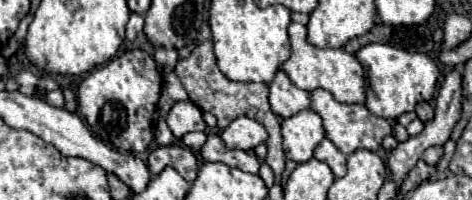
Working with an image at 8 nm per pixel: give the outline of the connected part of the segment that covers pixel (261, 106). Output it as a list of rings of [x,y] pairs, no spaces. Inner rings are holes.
[[[211,40],[199,42],[195,46],[195,50],[187,58],[181,58],[177,62],[177,66],[175,66],[175,72],[181,78],[181,82],[185,84],[187,92],[189,92],[189,100],[193,104],[197,104],[201,110],[215,114],[219,130],[227,128],[233,122],[233,110],[243,110],[245,116],[261,122],[267,128],[267,132],[269,132],[269,138],[267,138],[269,152],[267,152],[265,162],[275,172],[275,182],[279,182],[281,180],[281,172],[285,168],[285,152],[283,152],[283,146],[281,146],[281,142],[283,142],[283,138],[281,138],[281,124],[279,124],[277,116],[271,112],[271,106],[269,106],[269,100],[267,100],[269,86],[267,84],[253,84],[253,82],[243,84],[243,82],[233,82],[233,80],[225,78],[221,74],[221,70],[217,68]]]

